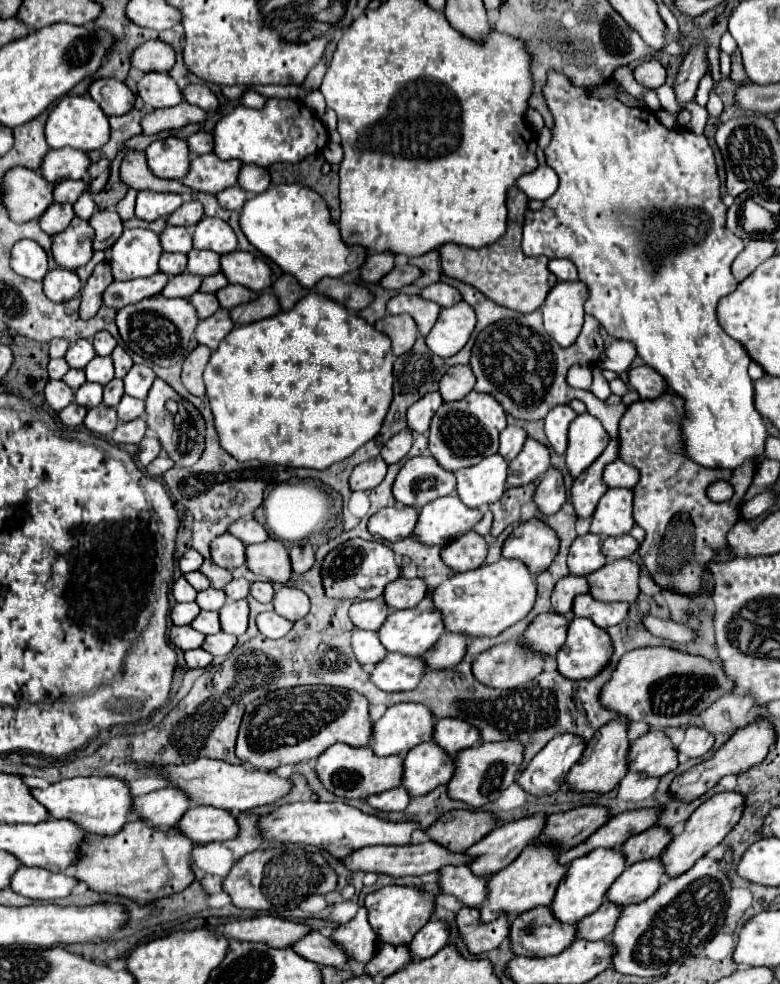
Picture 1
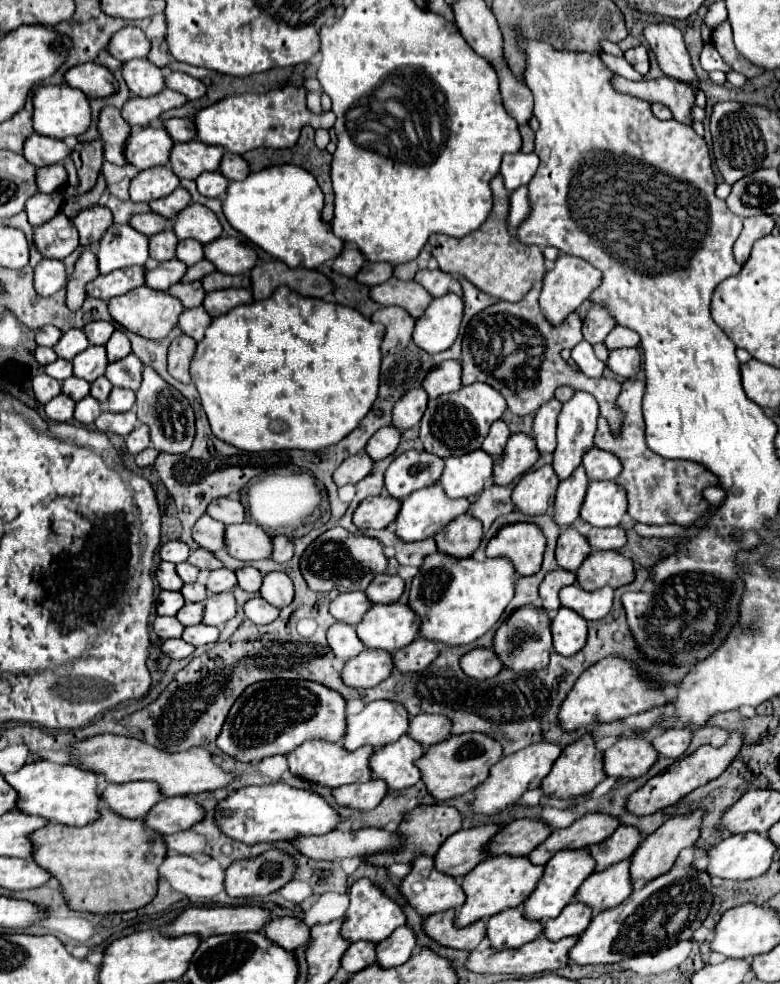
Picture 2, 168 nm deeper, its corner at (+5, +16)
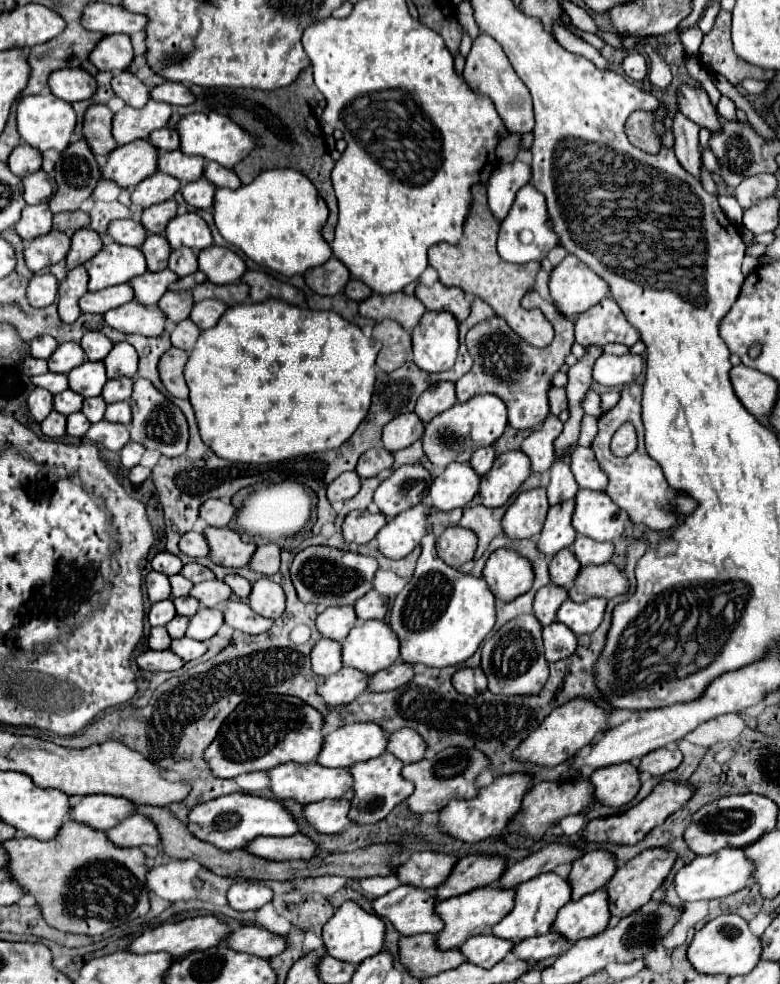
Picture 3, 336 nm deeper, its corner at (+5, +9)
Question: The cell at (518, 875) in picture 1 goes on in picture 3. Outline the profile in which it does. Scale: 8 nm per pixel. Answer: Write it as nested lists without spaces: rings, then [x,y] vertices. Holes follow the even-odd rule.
[[[489,885],[489,887],[479,887],[479,889],[465,893],[465,895],[457,895],[457,897],[439,901],[437,903],[437,915],[441,915],[441,919],[445,923],[443,931],[437,935],[439,949],[447,949],[447,951],[457,949],[469,937],[489,933],[493,923],[499,923],[513,909],[513,897],[515,897],[513,889],[507,891],[507,889],[495,889]]]

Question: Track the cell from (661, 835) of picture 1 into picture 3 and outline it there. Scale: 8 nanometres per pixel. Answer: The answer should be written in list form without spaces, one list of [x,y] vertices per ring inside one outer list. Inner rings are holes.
[[[601,849],[585,853],[581,859],[575,859],[573,869],[567,875],[571,885],[571,899],[581,899],[583,895],[605,887],[615,871],[617,865],[613,861],[613,855]]]

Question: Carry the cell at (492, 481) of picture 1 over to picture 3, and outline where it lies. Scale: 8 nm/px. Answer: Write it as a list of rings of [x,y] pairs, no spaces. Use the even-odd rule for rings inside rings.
[[[451,463],[431,483],[431,505],[439,511],[453,511],[465,507],[479,493],[479,475],[469,463]]]

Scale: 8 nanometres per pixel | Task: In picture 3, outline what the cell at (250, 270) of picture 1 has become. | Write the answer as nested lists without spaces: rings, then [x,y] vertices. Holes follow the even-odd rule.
[[[217,245],[201,249],[197,255],[197,263],[199,269],[207,275],[207,279],[219,285],[239,281],[247,269],[245,261],[235,251]]]

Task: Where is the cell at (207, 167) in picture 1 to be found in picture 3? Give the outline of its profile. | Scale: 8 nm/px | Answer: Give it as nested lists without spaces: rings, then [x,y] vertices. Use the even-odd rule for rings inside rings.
[[[159,151],[157,155],[157,169],[177,177],[181,183],[191,183],[203,175],[205,159],[189,157],[181,151]]]

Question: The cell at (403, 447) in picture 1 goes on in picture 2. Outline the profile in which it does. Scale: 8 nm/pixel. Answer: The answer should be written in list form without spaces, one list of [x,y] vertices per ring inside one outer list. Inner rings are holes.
[[[387,426],[387,428],[377,430],[375,436],[371,436],[369,444],[365,446],[365,452],[367,452],[373,460],[381,460],[381,458],[393,454],[393,452],[397,450],[399,442],[401,442],[401,432],[397,432],[397,428]]]

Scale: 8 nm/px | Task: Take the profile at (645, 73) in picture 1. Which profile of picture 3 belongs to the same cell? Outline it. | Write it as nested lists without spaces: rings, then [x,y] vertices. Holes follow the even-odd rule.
[[[629,53],[623,59],[623,71],[633,81],[643,81],[645,75],[647,75],[647,61],[645,61],[645,57],[641,53]]]

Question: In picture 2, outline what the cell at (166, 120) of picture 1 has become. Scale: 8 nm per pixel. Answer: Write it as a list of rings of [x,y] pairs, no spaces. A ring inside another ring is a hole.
[[[165,88],[163,92],[149,96],[149,98],[137,98],[137,96],[129,98],[125,106],[121,108],[121,114],[131,126],[147,126],[153,120],[157,120],[163,112],[171,108],[179,108],[185,102],[187,102],[185,96],[181,96],[175,90]]]

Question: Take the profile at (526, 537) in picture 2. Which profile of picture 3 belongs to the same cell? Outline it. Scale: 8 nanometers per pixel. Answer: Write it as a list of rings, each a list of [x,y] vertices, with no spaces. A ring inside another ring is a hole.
[[[499,549],[485,563],[483,579],[497,599],[509,603],[531,589],[533,569],[529,561],[515,551]]]

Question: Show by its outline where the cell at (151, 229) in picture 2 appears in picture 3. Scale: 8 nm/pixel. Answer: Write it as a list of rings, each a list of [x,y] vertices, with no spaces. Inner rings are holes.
[[[133,219],[113,221],[113,223],[109,223],[105,233],[107,233],[109,241],[119,243],[119,245],[129,245],[129,247],[141,247],[141,243],[147,237],[147,231],[143,229],[143,225]]]

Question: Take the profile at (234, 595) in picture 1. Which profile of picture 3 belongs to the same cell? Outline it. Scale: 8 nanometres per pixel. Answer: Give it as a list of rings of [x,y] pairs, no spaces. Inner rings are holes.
[[[203,581],[203,583],[197,583],[193,585],[191,597],[197,597],[197,601],[203,605],[203,607],[217,607],[219,603],[227,601],[229,595],[231,595],[231,589],[229,585],[225,585],[223,581]]]

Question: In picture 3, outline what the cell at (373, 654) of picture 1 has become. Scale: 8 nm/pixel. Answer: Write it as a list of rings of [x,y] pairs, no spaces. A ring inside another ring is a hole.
[[[319,639],[317,645],[311,649],[311,671],[321,677],[329,677],[341,667],[341,643]]]

